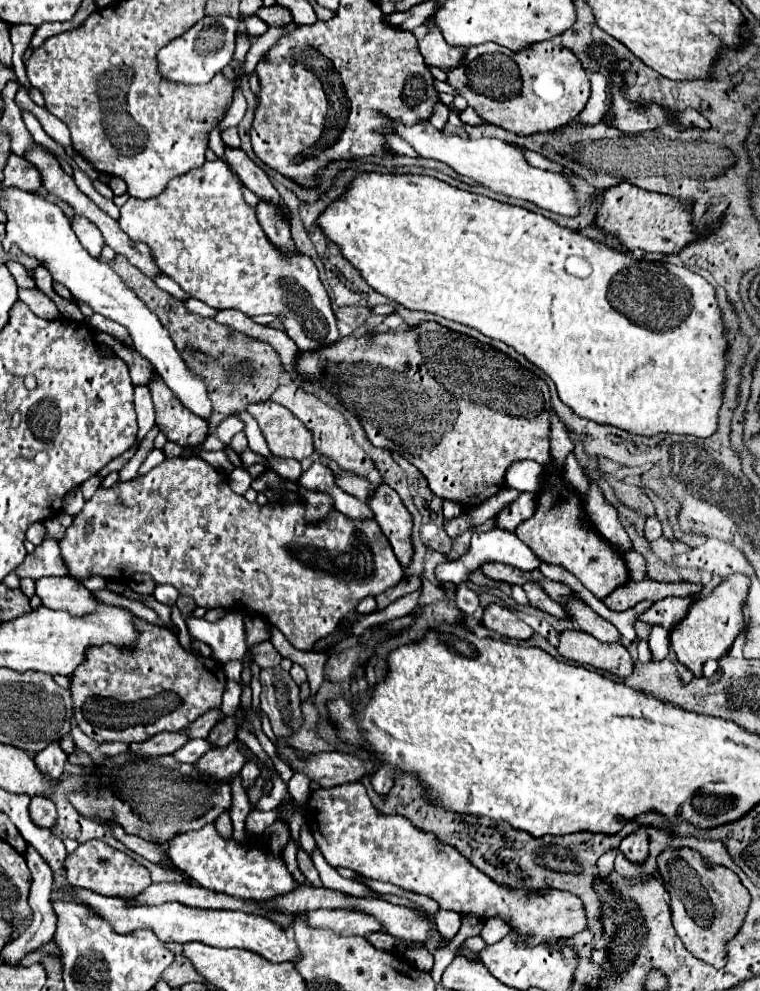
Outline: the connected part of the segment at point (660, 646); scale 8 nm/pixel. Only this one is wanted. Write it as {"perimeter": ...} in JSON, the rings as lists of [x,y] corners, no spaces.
{"perimeter":[[[652,625],[652,631],[648,635],[648,647],[650,647],[650,653],[652,653],[652,661],[666,659],[668,651],[670,651],[668,631],[660,625]]]}

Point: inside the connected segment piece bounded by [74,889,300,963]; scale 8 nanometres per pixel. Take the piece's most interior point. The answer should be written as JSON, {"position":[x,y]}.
{"position":[171,922]}

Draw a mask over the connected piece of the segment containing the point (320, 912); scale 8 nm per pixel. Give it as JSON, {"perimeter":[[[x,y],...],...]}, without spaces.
{"perimeter":[[[316,909],[308,913],[310,927],[322,927],[332,929],[340,935],[370,935],[376,931],[382,931],[380,921],[374,915],[368,915],[364,911],[328,911],[328,909]]]}

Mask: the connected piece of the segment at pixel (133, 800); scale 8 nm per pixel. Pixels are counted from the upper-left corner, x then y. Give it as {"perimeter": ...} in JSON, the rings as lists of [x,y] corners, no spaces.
{"perimeter":[[[126,751],[106,757],[92,773],[84,769],[84,787],[86,791],[68,795],[68,801],[80,815],[102,825],[120,823],[124,831],[158,845],[168,843],[172,835],[214,823],[222,813],[230,811],[232,803],[232,779],[216,781],[214,775],[202,773],[194,765],[176,763],[172,755],[140,757]]]}

